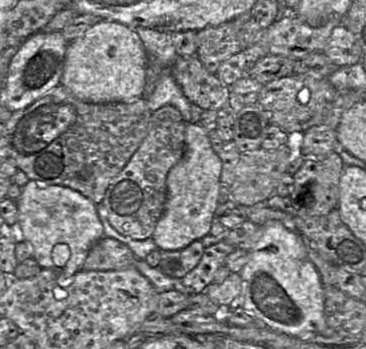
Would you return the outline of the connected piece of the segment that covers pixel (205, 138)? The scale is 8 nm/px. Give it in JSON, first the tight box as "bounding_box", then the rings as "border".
{"bounding_box":[151,123,222,250],"border":[[[187,123],[184,154],[168,173],[164,212],[151,237],[158,249],[180,250],[209,233],[220,204],[221,170],[222,161],[211,146],[208,132],[198,123]]]}

